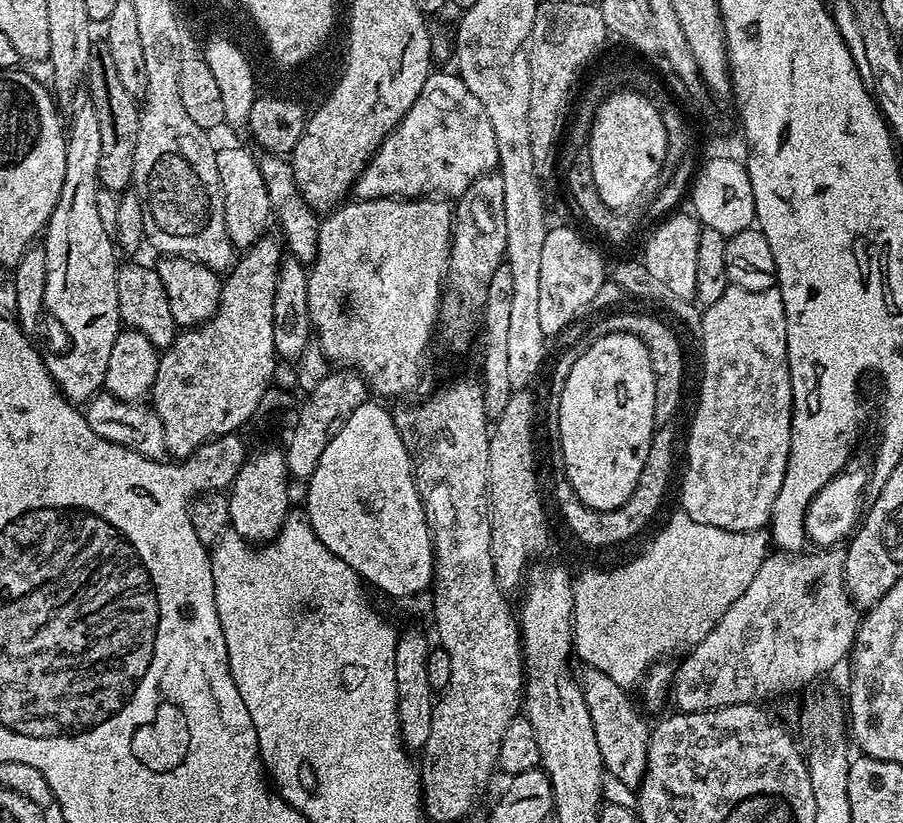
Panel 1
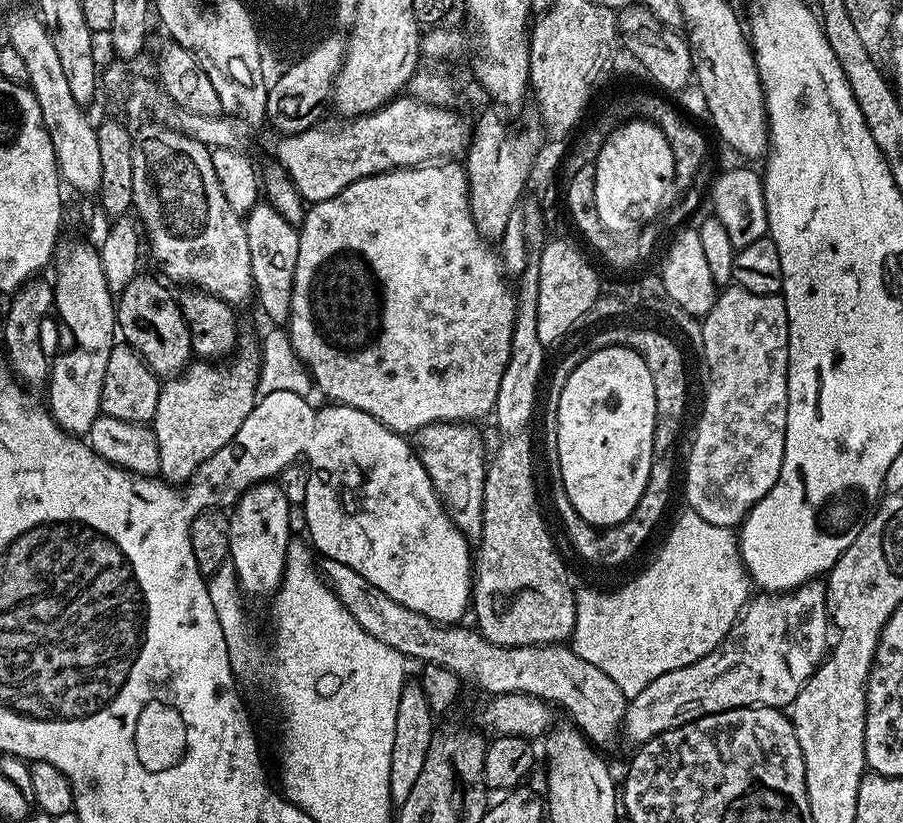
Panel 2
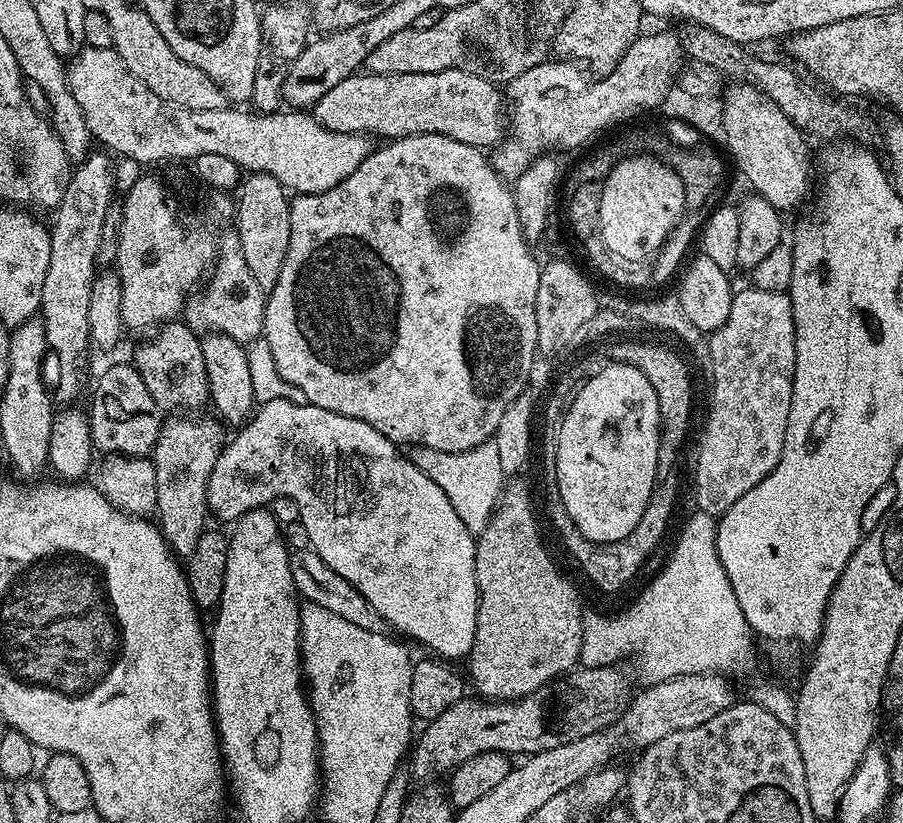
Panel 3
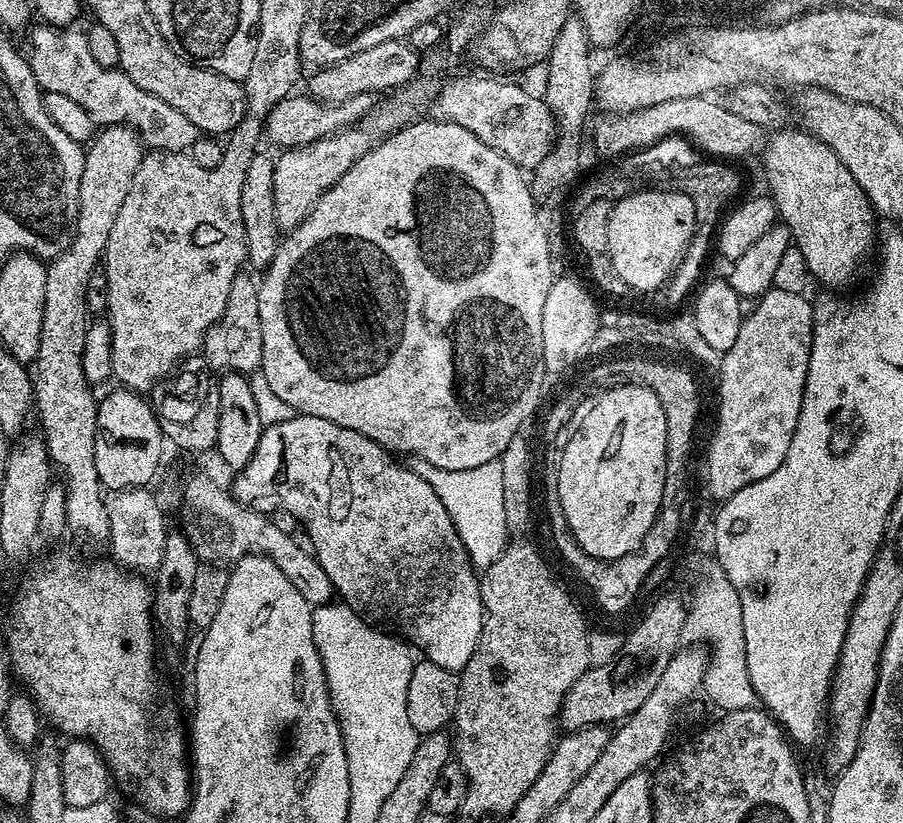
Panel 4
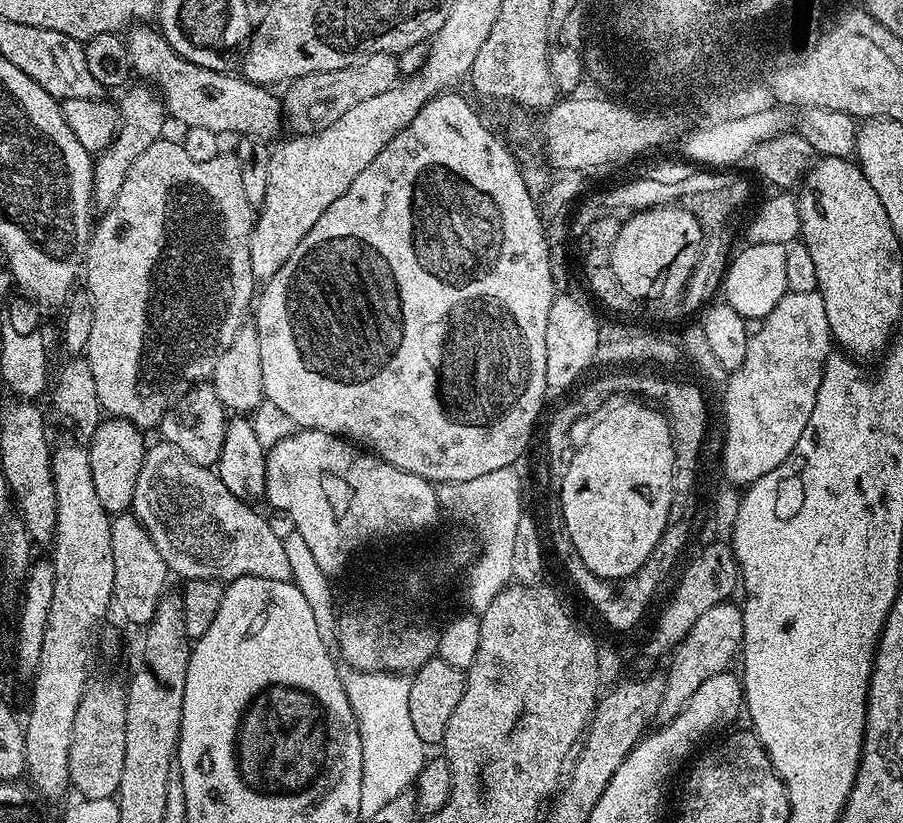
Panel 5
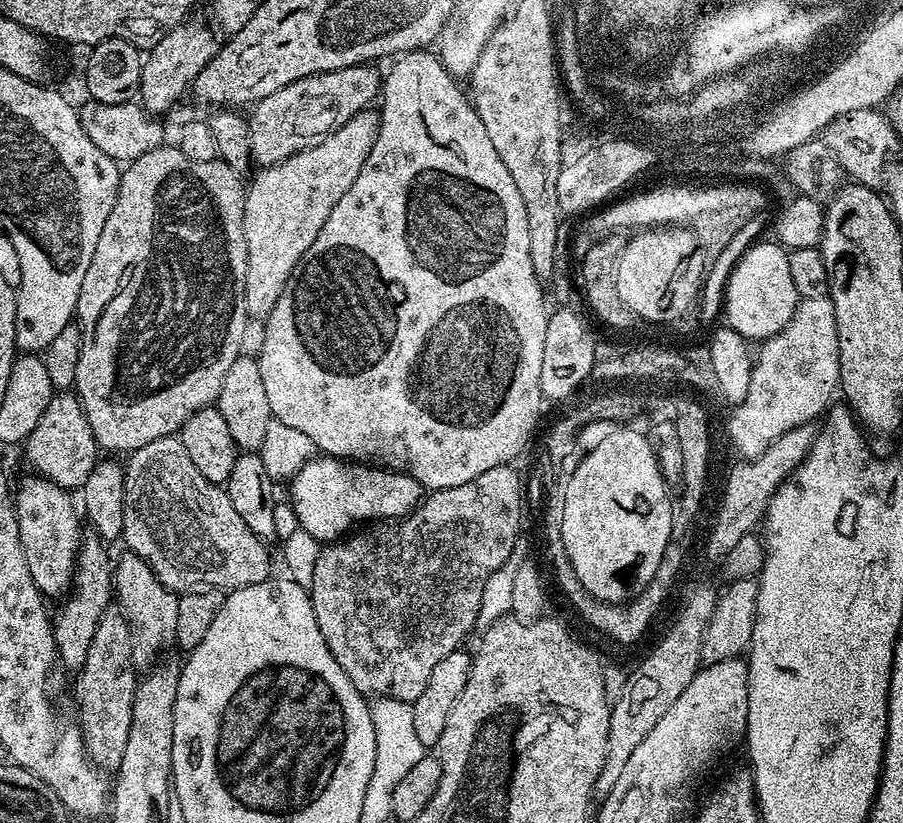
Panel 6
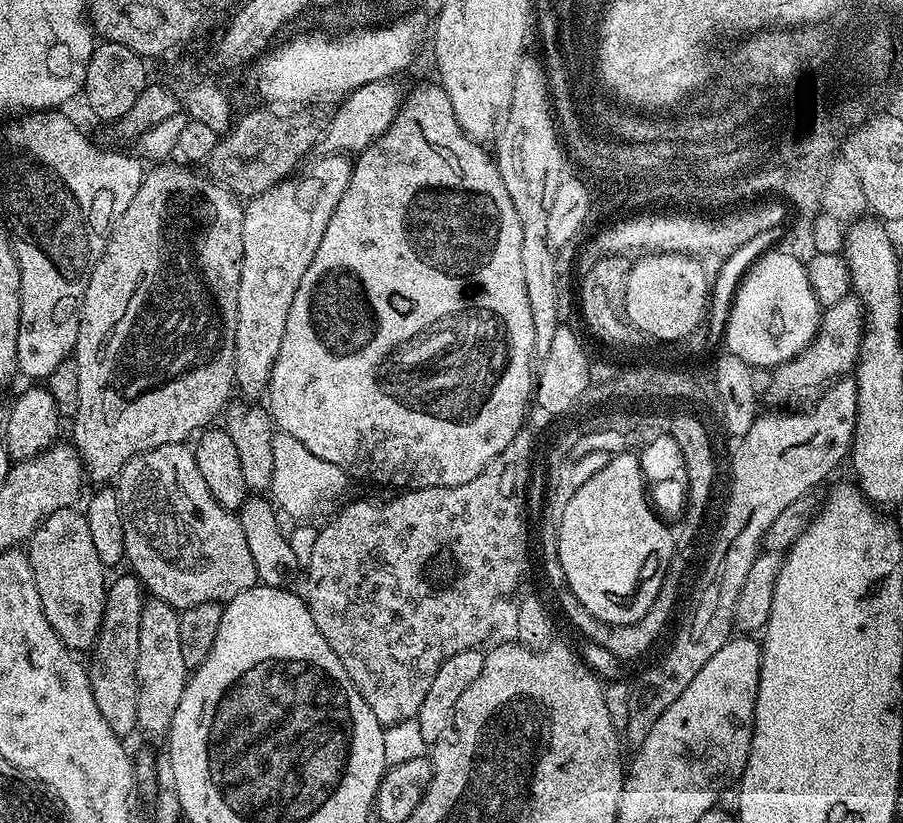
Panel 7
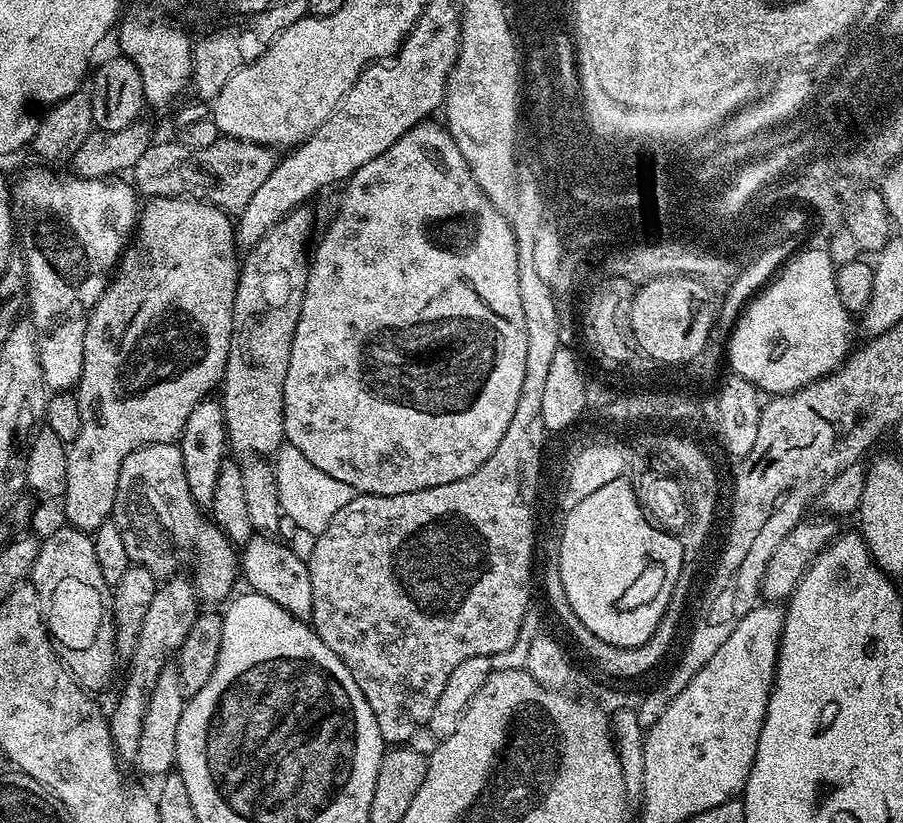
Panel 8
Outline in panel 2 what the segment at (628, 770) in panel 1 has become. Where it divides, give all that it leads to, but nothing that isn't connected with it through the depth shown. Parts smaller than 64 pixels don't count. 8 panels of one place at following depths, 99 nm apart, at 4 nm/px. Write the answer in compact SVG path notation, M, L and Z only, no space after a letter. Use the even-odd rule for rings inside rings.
M324 558L319 561L318 568L350 618L354 618L354 622L358 622L366 634L374 634L378 642L386 642L386 646L398 650L405 658L412 659L413 656L420 660L421 665L442 666L459 676L461 681L468 683L469 680L482 691L488 692L484 694L501 696L517 692L537 696L552 706L561 704L572 715L571 723L593 745L601 746L615 732L617 735L621 731L629 697L624 696L615 682L598 670L598 666L586 662L586 658L578 658L576 651L567 643L499 648L471 627L436 624L422 614L406 610L392 598L386 598L378 586L370 586L362 574L354 574L350 566L342 566L342 562Z

